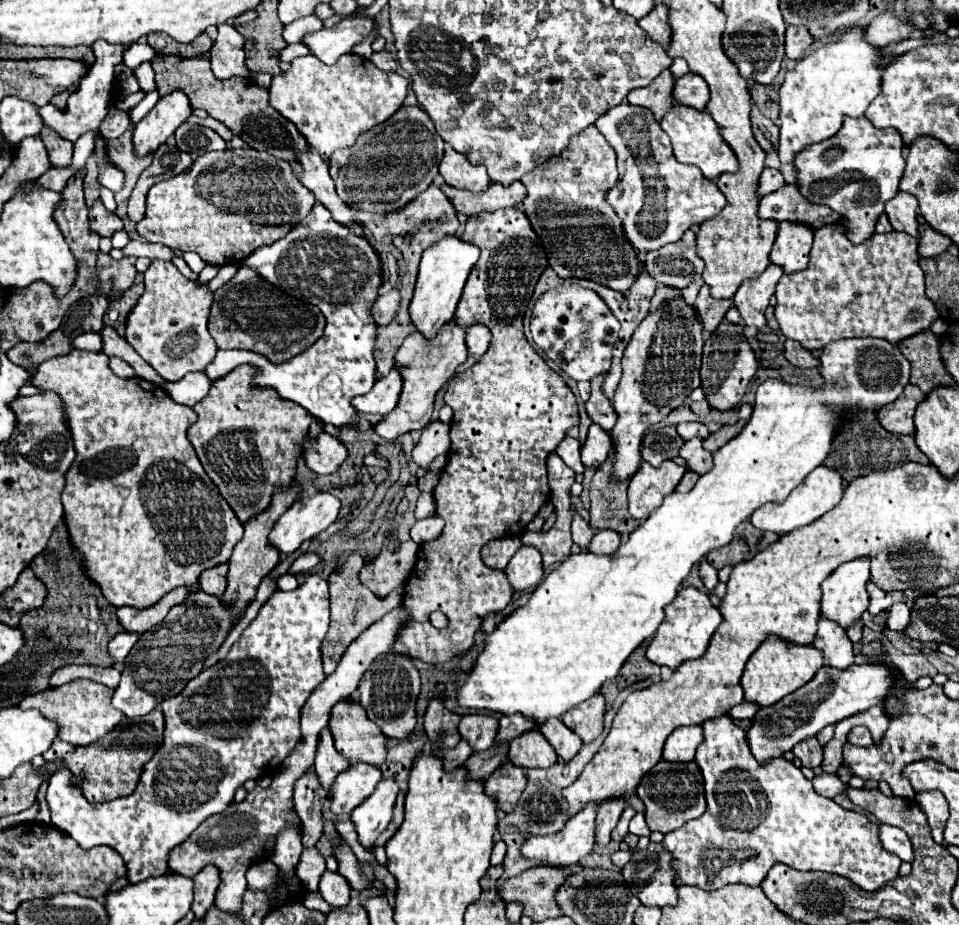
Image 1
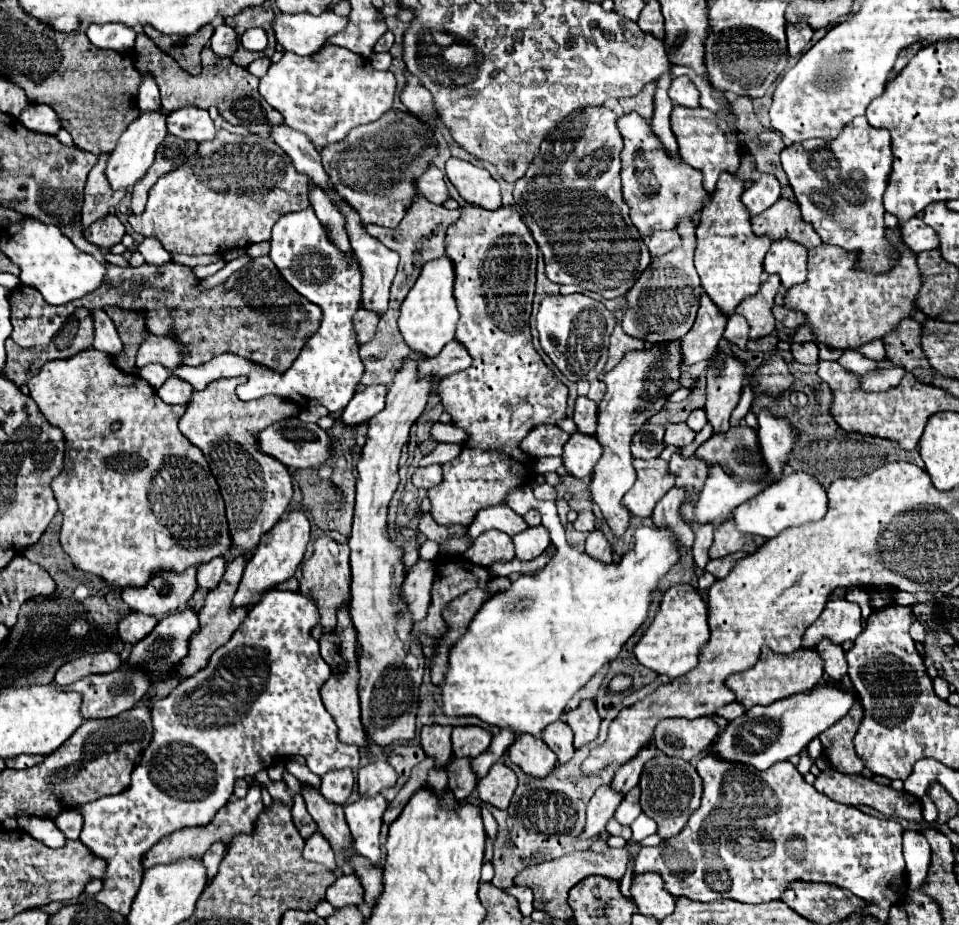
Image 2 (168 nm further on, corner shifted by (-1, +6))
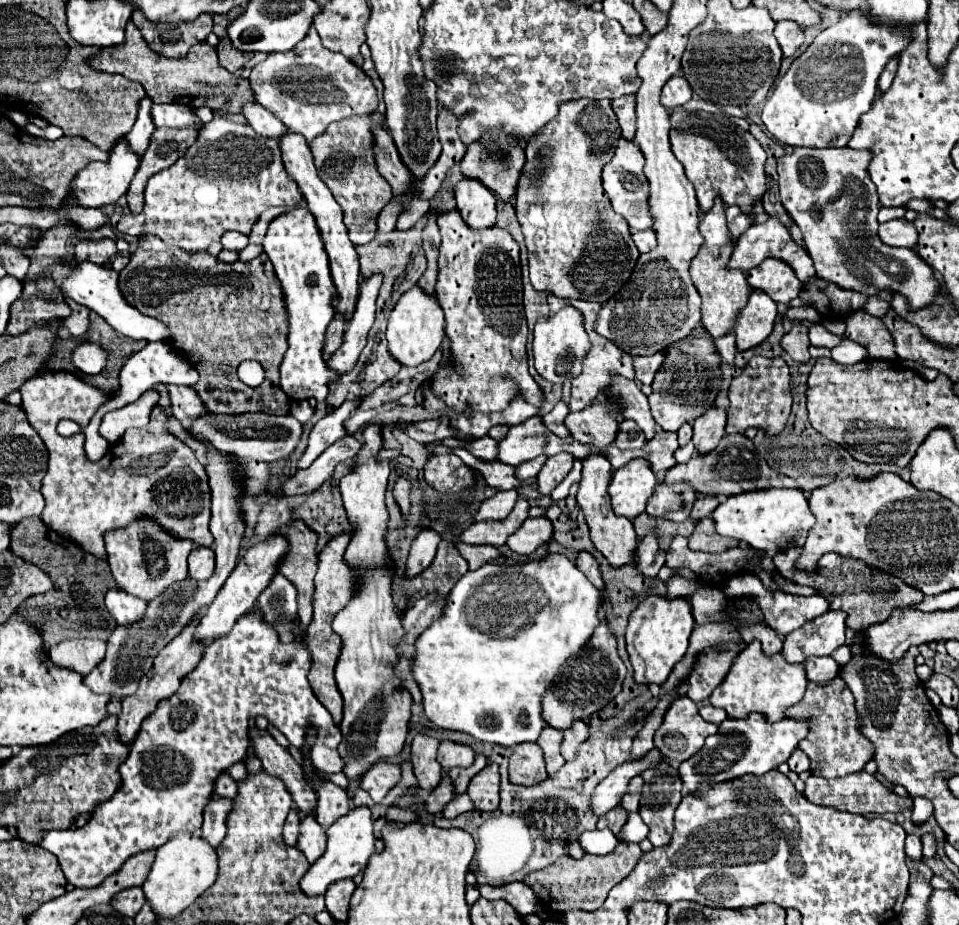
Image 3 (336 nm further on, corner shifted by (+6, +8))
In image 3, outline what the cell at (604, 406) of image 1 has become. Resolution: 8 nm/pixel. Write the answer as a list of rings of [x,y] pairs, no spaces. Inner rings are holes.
[[[557,402],[555,408],[553,408],[549,414],[545,414],[541,420],[543,420],[543,424],[545,424],[551,432],[555,432],[555,436],[565,438],[565,436],[569,436],[567,428],[565,428],[565,424],[563,424],[563,420],[565,420],[567,414],[569,414],[567,404],[565,404],[565,402]]]

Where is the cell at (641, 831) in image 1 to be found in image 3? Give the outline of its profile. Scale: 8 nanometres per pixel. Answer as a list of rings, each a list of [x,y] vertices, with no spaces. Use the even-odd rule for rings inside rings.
[[[633,812],[633,814],[629,814],[629,820],[625,822],[625,826],[617,834],[617,838],[625,840],[625,842],[641,842],[647,838],[647,834],[649,834],[647,824],[641,820],[639,812]]]

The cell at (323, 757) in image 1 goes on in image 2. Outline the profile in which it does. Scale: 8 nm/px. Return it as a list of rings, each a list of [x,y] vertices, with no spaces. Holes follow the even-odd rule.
[[[332,770],[322,776],[322,796],[328,802],[344,804],[354,790],[354,774],[352,770]]]

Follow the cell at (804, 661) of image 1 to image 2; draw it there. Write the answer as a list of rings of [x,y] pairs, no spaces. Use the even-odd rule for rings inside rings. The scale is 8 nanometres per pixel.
[[[764,646],[762,653],[770,656],[760,658],[760,662],[756,662],[756,666],[752,666],[752,670],[734,674],[726,682],[728,688],[734,690],[736,700],[742,702],[746,706],[746,710],[750,710],[756,704],[770,704],[774,700],[782,700],[782,698],[788,698],[798,692],[808,692],[824,676],[824,662],[820,662],[820,656],[816,654],[816,650],[800,648],[788,656],[776,656],[767,646]]]

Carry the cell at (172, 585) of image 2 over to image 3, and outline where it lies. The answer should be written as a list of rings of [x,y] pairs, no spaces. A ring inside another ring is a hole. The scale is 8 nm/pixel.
[[[147,516],[135,520],[133,524],[129,524],[129,528],[117,528],[117,532],[105,532],[107,562],[111,566],[117,584],[125,592],[139,596],[145,602],[157,598],[173,582],[187,578],[187,556],[191,550],[193,550],[191,540],[169,536],[169,532],[161,528],[161,524],[149,520]]]

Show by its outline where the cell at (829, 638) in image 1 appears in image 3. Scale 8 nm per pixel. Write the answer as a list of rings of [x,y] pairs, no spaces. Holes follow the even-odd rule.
[[[809,658],[805,660],[805,676],[817,686],[829,684],[839,674],[839,666],[833,658]]]

